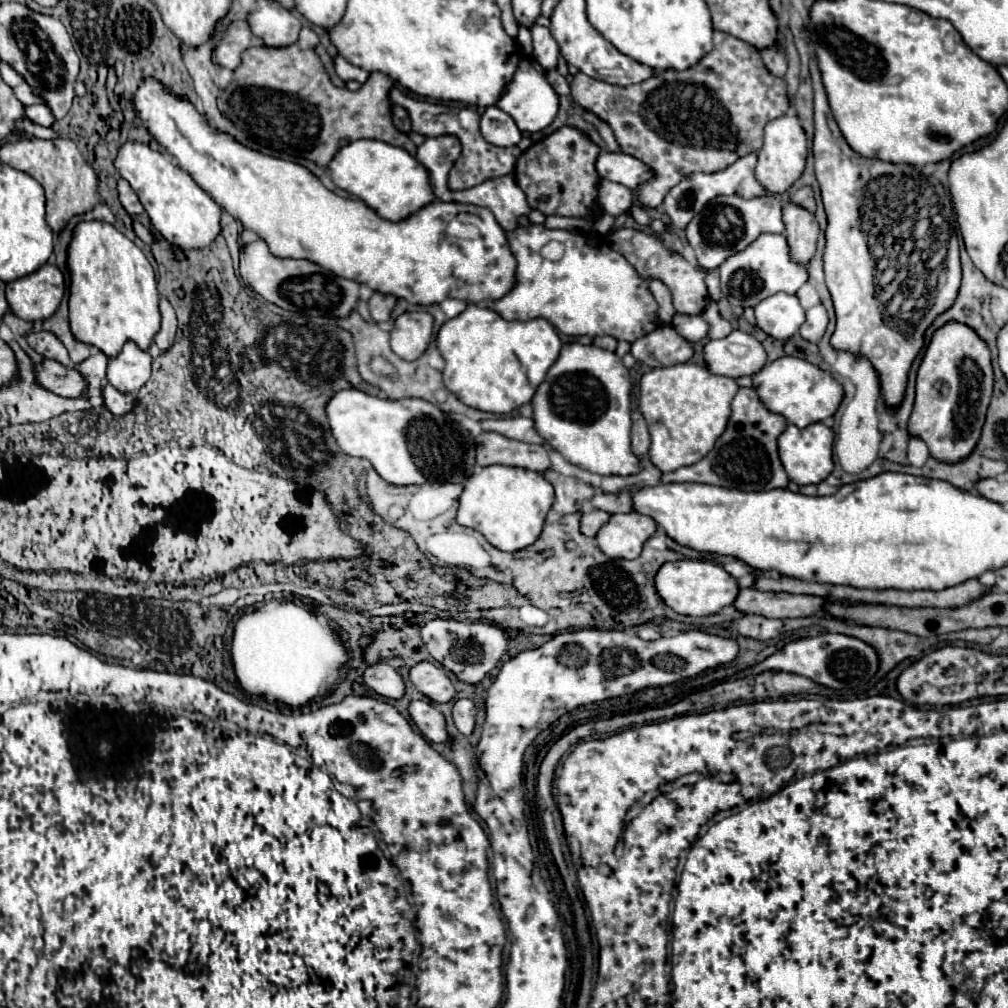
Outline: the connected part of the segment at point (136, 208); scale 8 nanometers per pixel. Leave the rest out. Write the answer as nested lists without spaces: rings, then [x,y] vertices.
[[[119,178],[119,182],[117,182],[117,192],[119,192],[119,200],[121,200],[123,208],[125,208],[129,214],[137,216],[137,214],[143,212],[143,206],[141,206],[137,194],[133,192],[133,188],[129,186],[129,182],[125,182],[123,178]]]

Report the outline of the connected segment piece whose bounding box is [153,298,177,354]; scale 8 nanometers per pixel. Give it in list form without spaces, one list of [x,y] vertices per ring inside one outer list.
[[[161,298],[161,302],[159,302],[159,312],[161,312],[161,328],[159,328],[159,332],[157,332],[157,336],[155,336],[153,342],[157,344],[159,352],[165,354],[171,348],[173,340],[175,340],[177,318],[175,318],[173,306],[165,298]]]

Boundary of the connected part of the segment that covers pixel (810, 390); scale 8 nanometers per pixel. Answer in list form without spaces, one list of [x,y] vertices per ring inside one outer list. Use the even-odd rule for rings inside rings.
[[[781,356],[767,362],[757,374],[753,374],[753,388],[769,412],[783,416],[787,424],[797,428],[833,416],[843,400],[843,388],[829,372],[795,356]]]

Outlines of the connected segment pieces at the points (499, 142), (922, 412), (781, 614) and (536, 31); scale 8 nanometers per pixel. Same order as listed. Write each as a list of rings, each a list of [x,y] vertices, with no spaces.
[[[489,106],[481,116],[481,134],[493,146],[515,146],[521,140],[513,118],[497,106]]]
[[[945,324],[933,334],[917,372],[917,398],[909,418],[909,436],[921,438],[939,462],[953,464],[969,458],[985,424],[991,390],[993,368],[987,344],[965,324]]]
[[[743,588],[739,590],[733,606],[743,614],[761,614],[765,618],[803,618],[819,612],[823,602],[825,600],[819,596]]]
[[[533,26],[531,28],[533,36],[533,56],[545,70],[555,70],[557,68],[557,58],[559,58],[559,46],[557,40],[551,36],[549,28],[545,26]]]

